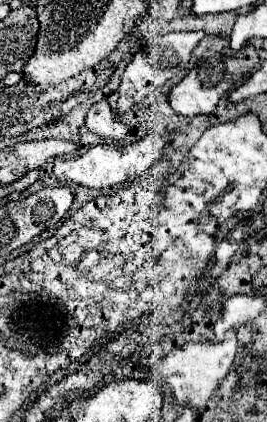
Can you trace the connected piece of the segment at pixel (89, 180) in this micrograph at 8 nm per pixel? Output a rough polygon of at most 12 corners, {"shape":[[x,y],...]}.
{"shape":[[159,133],[55,159],[61,183],[105,189],[143,175],[163,151]]}

